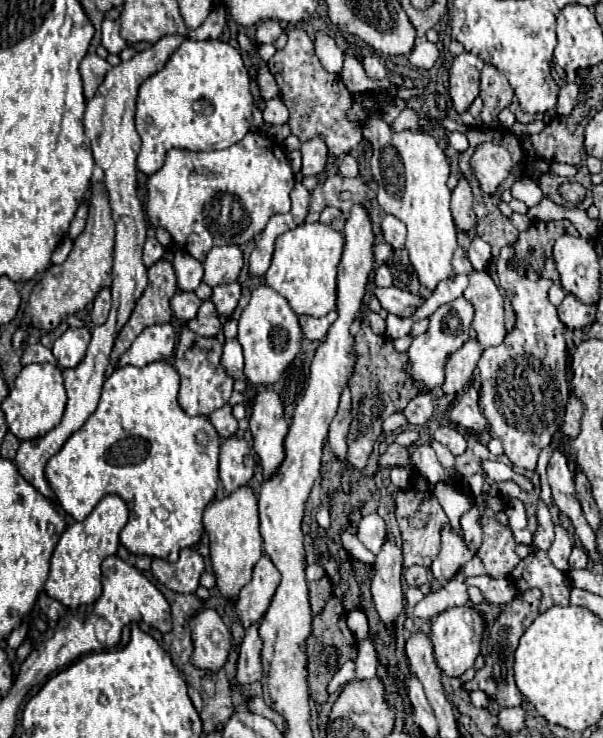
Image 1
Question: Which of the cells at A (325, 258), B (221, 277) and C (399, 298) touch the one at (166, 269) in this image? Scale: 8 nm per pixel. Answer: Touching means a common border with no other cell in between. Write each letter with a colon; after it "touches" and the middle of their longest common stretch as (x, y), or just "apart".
A: apart
B: apart
C: apart

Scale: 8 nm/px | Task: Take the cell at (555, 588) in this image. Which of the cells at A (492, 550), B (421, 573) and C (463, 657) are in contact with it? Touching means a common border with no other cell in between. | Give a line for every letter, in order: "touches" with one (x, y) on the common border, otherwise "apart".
A: touches (514, 567)
B: apart
C: apart

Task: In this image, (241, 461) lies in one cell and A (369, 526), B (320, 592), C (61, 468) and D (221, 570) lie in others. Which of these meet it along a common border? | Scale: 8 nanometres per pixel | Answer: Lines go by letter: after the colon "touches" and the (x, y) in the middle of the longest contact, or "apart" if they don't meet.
A: apart
B: apart
C: touches (217, 461)
D: touches (237, 489)

